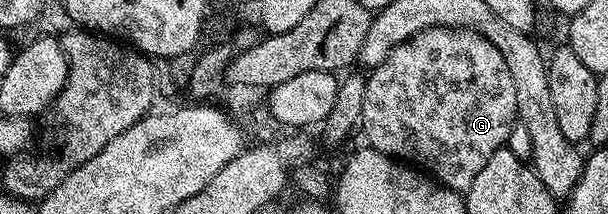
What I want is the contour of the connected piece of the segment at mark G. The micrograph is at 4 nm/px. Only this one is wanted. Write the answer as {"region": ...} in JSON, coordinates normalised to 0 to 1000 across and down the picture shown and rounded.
{"region":[[[707,126],[686,154],[673,192],[653,210],[653,229],[646,229],[627,304],[609,318],[597,477],[594,612],[604,626],[602,664],[615,706],[623,706],[628,724],[641,724],[658,752],[668,752],[671,766],[707,808],[730,874],[743,874],[748,893],[766,902],[778,864],[778,827],[785,827],[785,808],[791,808],[791,790],[798,790],[798,752],[804,752],[804,734],[811,734],[811,715],[817,715],[821,692],[832,673],[836,640],[840,636],[840,607],[849,584],[852,533],[847,364],[840,350],[837,304],[831,304],[831,266],[824,266],[817,210],[811,210],[796,164],[788,164],[783,145],[752,126]]]}

